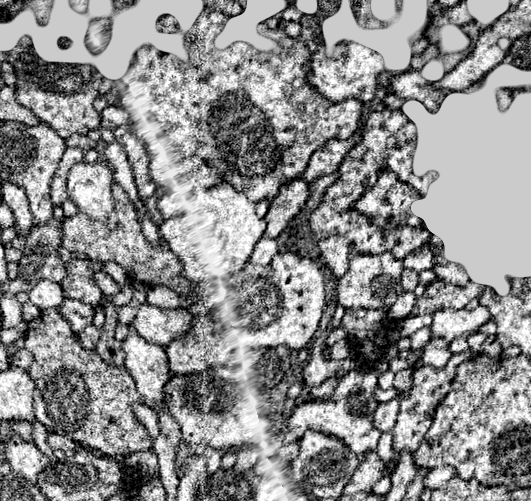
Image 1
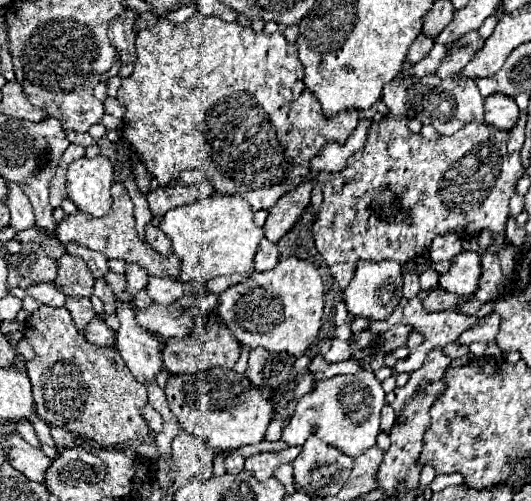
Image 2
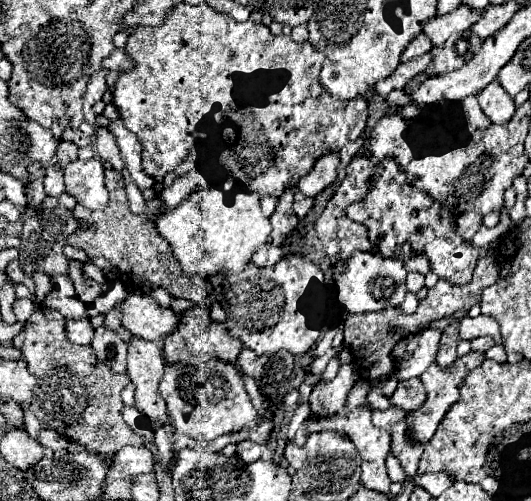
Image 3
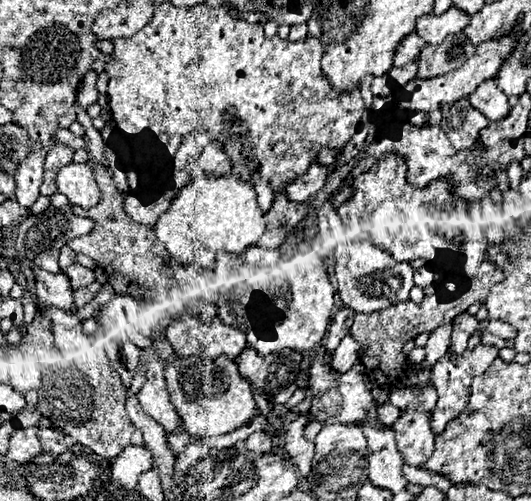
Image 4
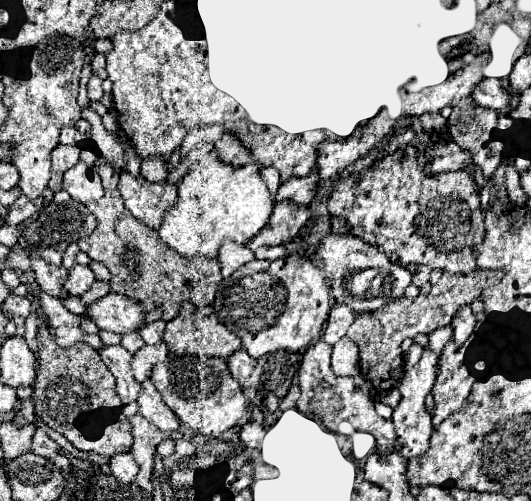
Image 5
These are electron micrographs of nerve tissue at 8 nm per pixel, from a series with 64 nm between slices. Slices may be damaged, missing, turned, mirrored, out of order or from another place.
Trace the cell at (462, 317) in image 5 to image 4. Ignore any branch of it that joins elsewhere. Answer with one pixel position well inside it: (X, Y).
(463, 331)

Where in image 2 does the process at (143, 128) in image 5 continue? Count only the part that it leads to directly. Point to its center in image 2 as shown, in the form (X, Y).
(213, 96)

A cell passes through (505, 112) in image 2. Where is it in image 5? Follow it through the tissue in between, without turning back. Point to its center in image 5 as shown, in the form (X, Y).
(489, 94)

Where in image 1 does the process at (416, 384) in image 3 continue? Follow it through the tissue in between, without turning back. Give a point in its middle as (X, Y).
(404, 379)

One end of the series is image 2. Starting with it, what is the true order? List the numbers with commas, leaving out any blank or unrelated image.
2, 1, 3, 4, 5

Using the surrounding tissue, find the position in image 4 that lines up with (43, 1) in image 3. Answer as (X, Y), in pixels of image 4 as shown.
(37, 2)

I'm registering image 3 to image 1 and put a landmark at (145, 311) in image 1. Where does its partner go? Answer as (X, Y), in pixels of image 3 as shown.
(143, 306)

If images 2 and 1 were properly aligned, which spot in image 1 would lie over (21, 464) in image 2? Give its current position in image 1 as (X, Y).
(23, 469)

